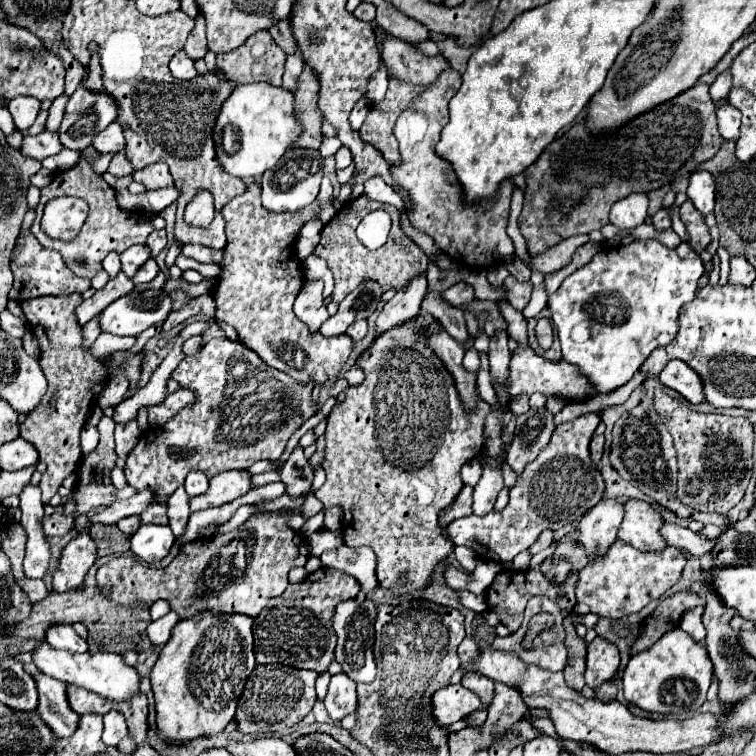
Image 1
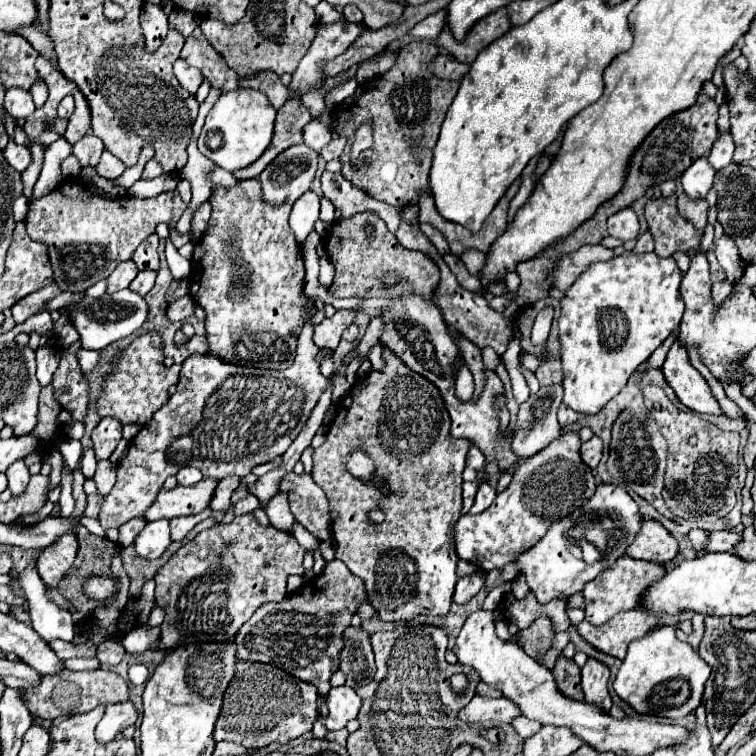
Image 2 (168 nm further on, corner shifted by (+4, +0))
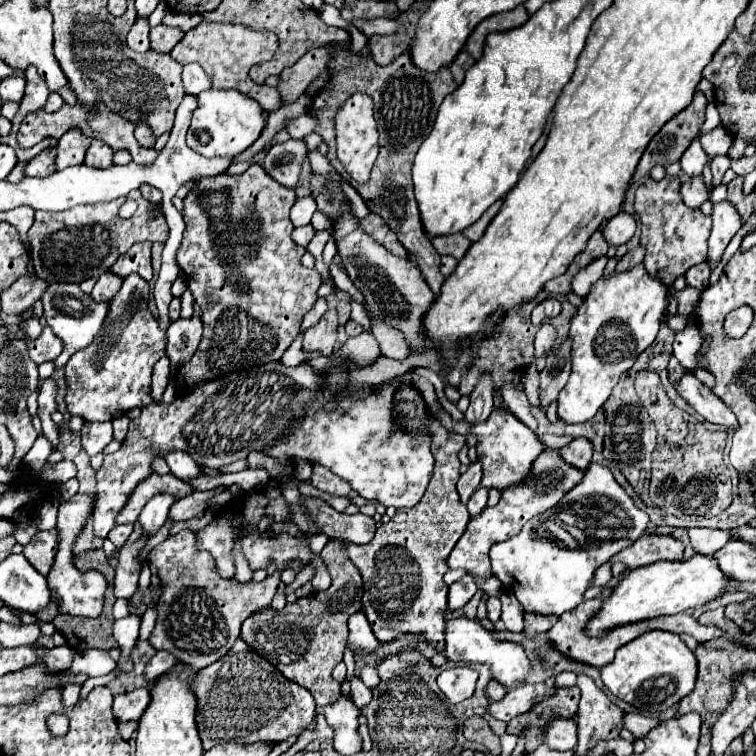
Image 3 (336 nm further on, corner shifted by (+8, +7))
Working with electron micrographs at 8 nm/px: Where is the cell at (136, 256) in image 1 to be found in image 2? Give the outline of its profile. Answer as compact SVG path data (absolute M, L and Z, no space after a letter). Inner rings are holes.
M125 260L123 264L117 264L117 268L111 272L111 276L107 278L109 284L107 284L107 294L111 292L117 292L117 290L123 290L123 288L129 288L129 284L133 282L133 278L137 276L137 268L135 268L135 262L133 260Z

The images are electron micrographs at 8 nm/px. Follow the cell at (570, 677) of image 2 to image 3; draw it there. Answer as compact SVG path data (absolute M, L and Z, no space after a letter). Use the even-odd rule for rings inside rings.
M579 687L557 689L553 697L533 707L529 713L515 717L507 725L507 733L517 737L525 733L525 753L533 753L543 743L545 727L555 719L573 717L577 713L577 703L579 703Z

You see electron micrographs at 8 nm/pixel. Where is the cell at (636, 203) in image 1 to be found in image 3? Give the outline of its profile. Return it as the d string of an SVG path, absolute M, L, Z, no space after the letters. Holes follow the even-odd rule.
M617 213L605 227L603 227L603 237L609 241L609 245L619 247L627 243L635 233L635 219L627 213Z

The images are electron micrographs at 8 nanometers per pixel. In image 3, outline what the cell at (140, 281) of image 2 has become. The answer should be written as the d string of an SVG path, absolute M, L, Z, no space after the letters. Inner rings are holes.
M135 275L123 279L119 293L109 301L111 313L107 313L99 337L95 337L87 349L73 353L65 365L65 405L69 415L79 415L85 421L111 421L133 407L145 407L151 403L151 373L153 365L165 355L167 337L165 331L159 329L147 301L147 281Z

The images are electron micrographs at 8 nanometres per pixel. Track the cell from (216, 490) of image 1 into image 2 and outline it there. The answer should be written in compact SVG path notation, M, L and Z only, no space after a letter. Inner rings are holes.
M203 478L195 486L177 486L175 490L161 490L155 504L143 514L149 522L159 518L175 518L189 516L205 510L215 494L219 480Z

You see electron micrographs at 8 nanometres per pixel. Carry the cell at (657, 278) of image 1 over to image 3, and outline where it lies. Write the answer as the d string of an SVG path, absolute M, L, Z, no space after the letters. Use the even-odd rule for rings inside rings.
M637 265L627 273L619 273L619 275L613 273L609 279L601 279L599 283L593 285L591 293L585 297L585 303L579 307L577 315L571 319L573 371L557 399L559 403L557 415L561 421L585 423L595 417L601 405L609 399L613 385L617 385L619 377L635 363L637 353L645 351L655 341L665 309L667 309L667 287L659 279L653 279L643 265Z

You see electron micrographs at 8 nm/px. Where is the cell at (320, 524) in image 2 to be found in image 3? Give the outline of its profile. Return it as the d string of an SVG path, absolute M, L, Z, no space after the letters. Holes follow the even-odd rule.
M305 497L305 505L307 505L311 517L315 519L317 527L329 537L343 537L343 539L349 539L351 543L365 545L375 535L377 527L375 527L373 517L361 515L361 513L357 513L357 515L337 513L323 499Z

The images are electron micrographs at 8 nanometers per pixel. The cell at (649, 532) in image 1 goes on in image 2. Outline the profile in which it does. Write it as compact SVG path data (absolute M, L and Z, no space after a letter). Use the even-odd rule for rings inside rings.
M653 518L643 520L639 536L635 536L633 544L627 548L627 556L659 564L669 564L677 556L677 552L679 552L677 540L669 534L669 530L661 522Z

